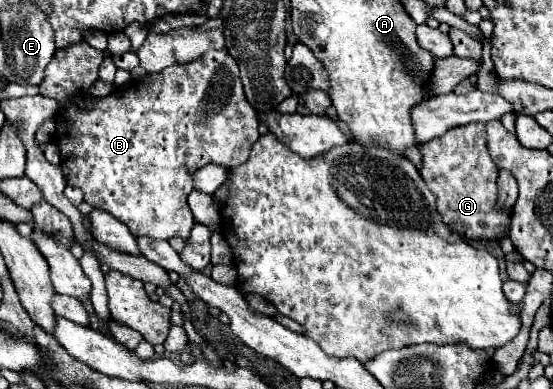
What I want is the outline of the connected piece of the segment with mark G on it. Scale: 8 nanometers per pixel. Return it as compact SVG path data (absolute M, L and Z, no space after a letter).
M466 124L460 128L448 130L444 136L424 142L422 152L422 178L428 188L438 198L438 212L442 212L444 222L458 232L464 240L472 238L502 238L508 234L510 214L496 210L496 178L498 168L488 156L484 144L484 124Z

